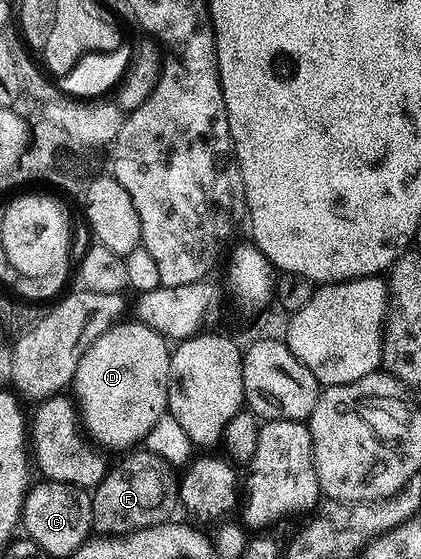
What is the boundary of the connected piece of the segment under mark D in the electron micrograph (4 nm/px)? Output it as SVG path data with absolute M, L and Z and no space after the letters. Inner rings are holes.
M137 321L126 322L115 323L86 348L72 384L72 391L80 406L80 417L84 422L85 430L103 448L130 446L133 448L141 444L156 421L168 411L171 344L166 336L156 333L156 329L148 325Z

